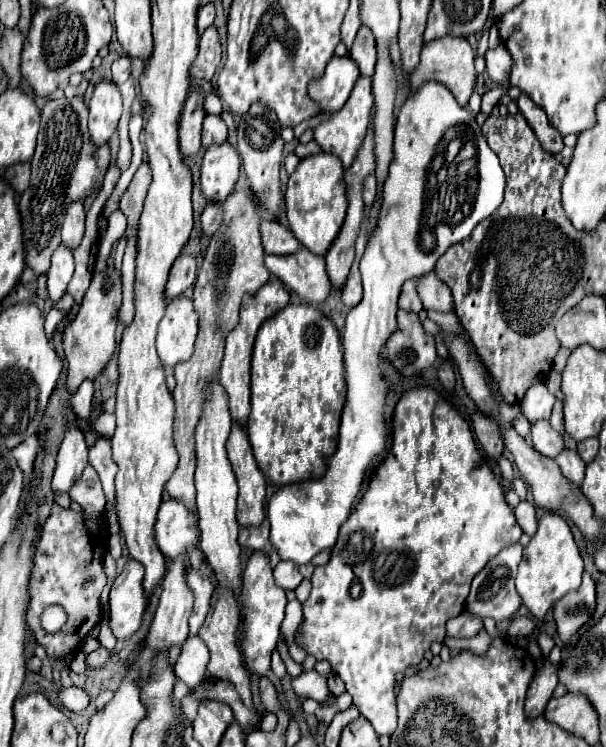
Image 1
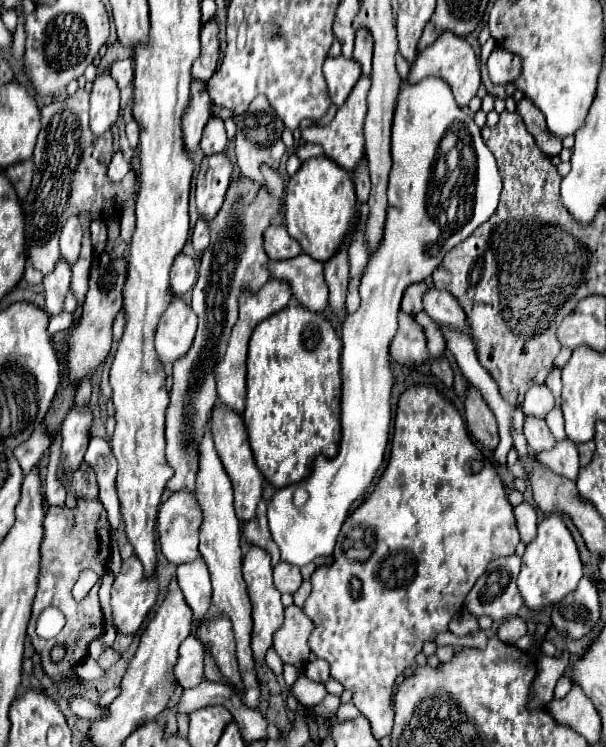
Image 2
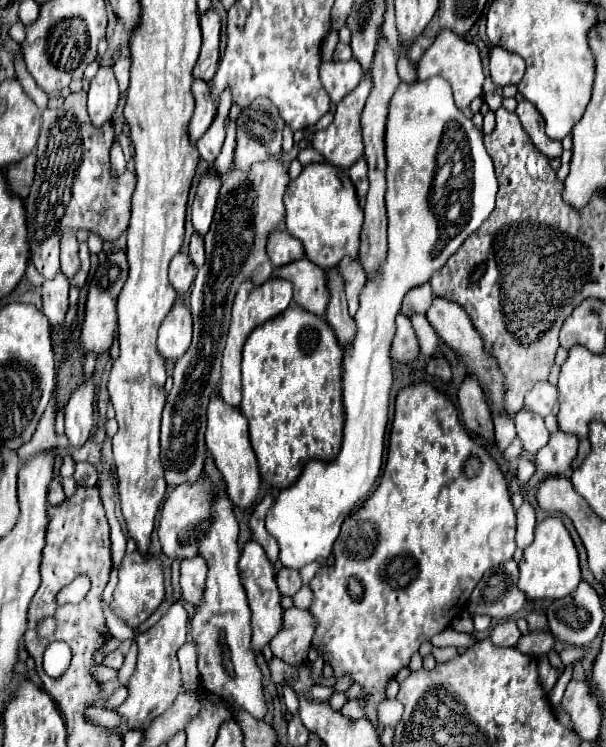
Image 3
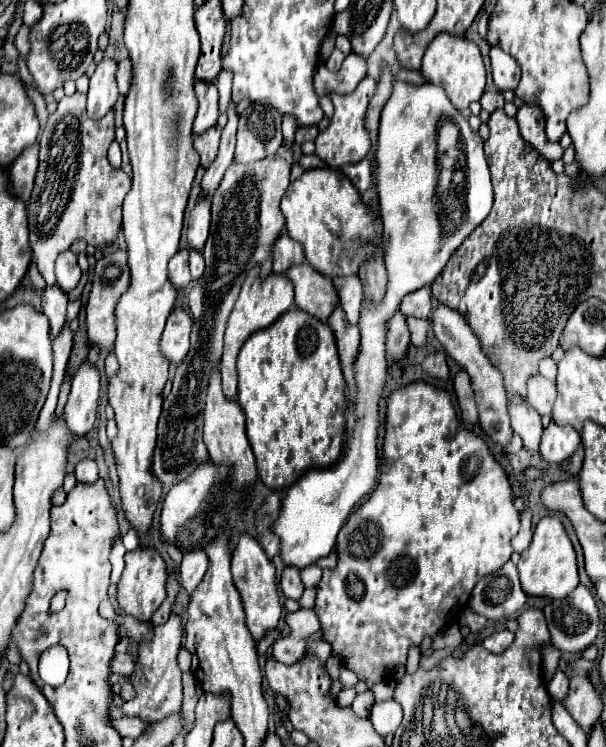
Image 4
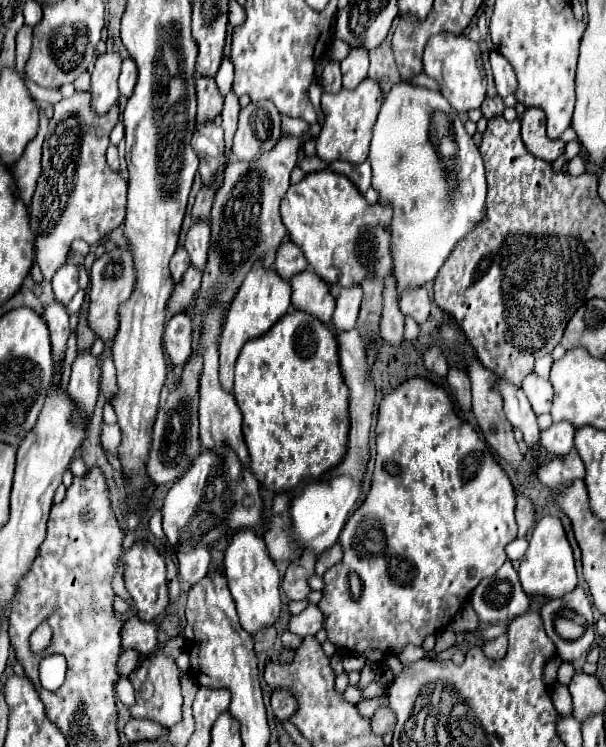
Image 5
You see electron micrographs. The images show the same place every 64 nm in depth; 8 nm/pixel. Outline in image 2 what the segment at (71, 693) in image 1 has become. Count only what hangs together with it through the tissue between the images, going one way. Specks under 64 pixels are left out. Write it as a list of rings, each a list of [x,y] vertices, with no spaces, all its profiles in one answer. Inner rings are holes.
[[[86,696],[70,698],[70,708],[78,718],[84,718],[88,722],[94,722],[94,720],[106,716],[106,710],[108,710],[108,708],[100,708],[98,704],[92,704]]]

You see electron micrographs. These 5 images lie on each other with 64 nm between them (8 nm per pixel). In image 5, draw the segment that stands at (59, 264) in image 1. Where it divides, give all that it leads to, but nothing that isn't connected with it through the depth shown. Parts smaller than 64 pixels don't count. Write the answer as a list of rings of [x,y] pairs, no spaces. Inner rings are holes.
[[[52,302],[44,310],[44,318],[50,330],[50,342],[52,342],[52,360],[56,368],[64,368],[64,354],[66,354],[67,340],[71,332],[69,326],[69,315],[60,304]]]

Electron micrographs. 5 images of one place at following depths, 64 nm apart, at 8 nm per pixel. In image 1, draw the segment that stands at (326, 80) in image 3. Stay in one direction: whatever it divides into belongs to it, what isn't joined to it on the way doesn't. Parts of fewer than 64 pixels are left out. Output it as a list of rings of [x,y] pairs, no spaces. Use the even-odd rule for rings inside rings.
[[[332,56],[324,70],[324,76],[310,84],[310,96],[320,102],[322,112],[338,112],[348,100],[358,78],[358,64],[350,56]]]

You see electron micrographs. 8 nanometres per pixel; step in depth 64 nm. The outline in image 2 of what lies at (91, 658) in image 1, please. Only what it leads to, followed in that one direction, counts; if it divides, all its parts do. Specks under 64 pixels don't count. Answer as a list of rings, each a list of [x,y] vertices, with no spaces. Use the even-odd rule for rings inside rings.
[[[106,648],[106,650],[104,650],[104,654],[98,658],[98,664],[100,664],[102,668],[106,668],[106,670],[108,670],[108,668],[110,668],[110,666],[114,666],[118,660],[120,660],[120,652],[116,652],[114,648]]]

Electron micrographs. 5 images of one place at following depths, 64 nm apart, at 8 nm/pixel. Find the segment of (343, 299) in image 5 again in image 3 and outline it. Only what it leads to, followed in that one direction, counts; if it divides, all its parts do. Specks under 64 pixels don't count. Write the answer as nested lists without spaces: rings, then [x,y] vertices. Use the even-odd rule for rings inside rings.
[[[344,260],[344,268],[342,268],[342,280],[344,280],[344,290],[346,290],[346,300],[348,300],[348,310],[350,316],[354,316],[358,312],[358,298],[360,292],[366,284],[366,276],[364,270],[360,268],[358,260]]]

